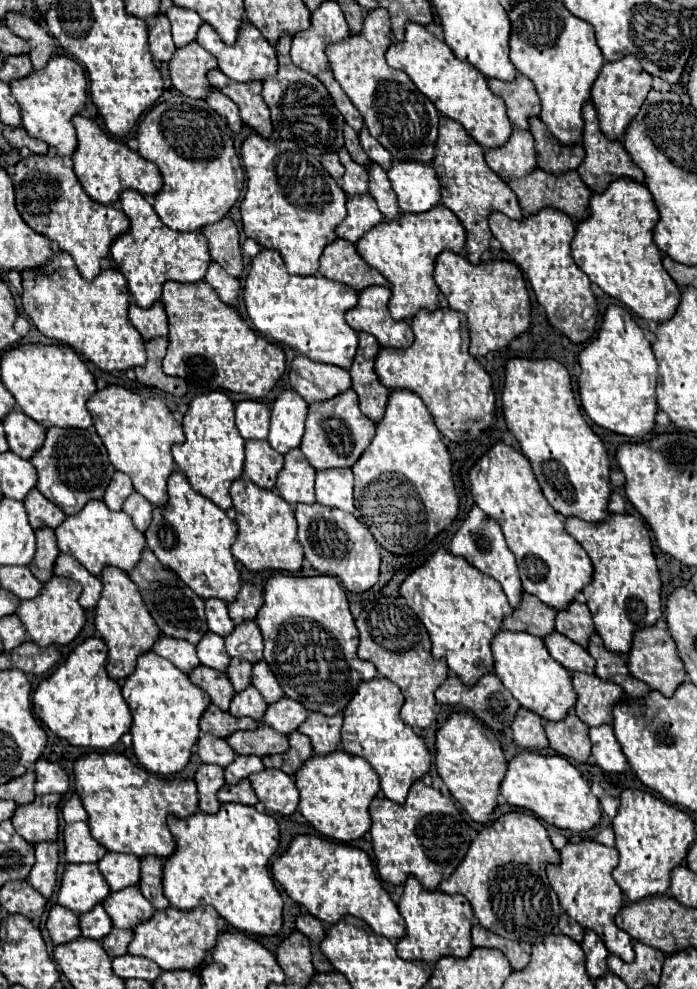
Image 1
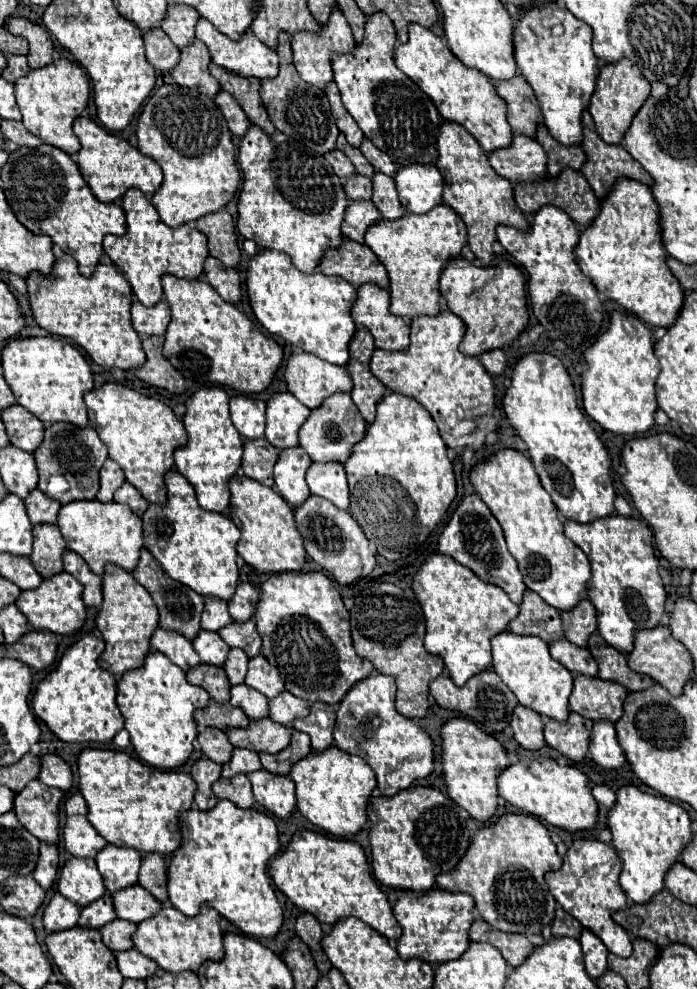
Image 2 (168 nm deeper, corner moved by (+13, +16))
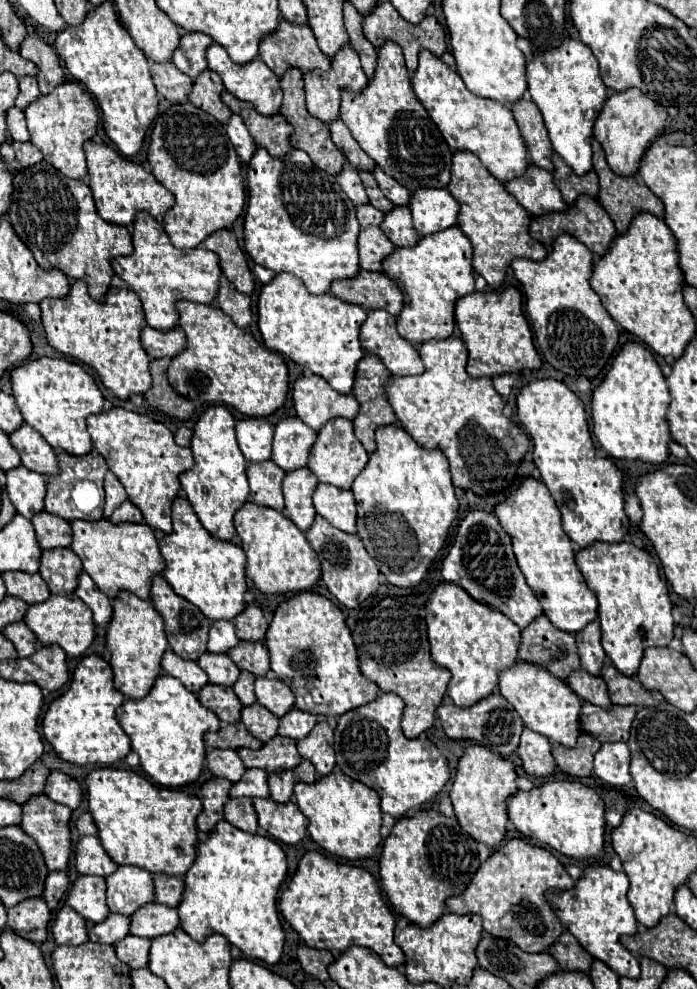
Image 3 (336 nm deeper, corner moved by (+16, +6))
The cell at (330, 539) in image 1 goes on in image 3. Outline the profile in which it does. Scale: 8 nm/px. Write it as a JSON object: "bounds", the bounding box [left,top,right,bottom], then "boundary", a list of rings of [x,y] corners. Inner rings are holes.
{"bounds":[306,516,380,608],"boundary":[[[316,516],[310,530],[306,530],[306,540],[320,560],[322,582],[346,608],[356,608],[362,600],[376,592],[380,584],[380,570],[356,534],[344,534],[342,530],[336,530],[332,524],[328,524],[324,518]]]}

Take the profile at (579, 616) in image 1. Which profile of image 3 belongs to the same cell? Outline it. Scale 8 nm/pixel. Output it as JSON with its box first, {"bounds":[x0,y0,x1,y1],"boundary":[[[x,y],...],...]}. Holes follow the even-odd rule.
{"bounds":[574,620,606,676],"boundary":[[[598,620],[590,622],[586,628],[576,632],[574,636],[576,636],[576,646],[578,646],[582,668],[586,672],[598,676],[600,668],[602,668],[602,662],[606,658],[606,654],[602,650],[602,644],[600,644],[600,622]]]}

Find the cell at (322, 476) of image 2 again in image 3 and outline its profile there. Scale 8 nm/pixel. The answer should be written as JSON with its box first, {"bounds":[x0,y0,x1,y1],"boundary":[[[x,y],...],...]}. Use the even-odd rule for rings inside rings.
{"bounds":[314,482,356,532],"boundary":[[[320,482],[314,494],[314,508],[332,526],[344,532],[356,532],[356,502],[350,490],[340,490],[338,486]]]}

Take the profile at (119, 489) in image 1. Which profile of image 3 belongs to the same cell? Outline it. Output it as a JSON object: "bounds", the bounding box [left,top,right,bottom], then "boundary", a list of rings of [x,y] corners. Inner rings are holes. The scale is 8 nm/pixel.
{"bounds":[104,472,128,518],"boundary":[[[108,472],[106,478],[104,478],[104,490],[106,490],[106,498],[104,498],[104,516],[110,518],[110,514],[114,512],[116,506],[120,506],[128,496],[126,496],[126,490],[124,486],[120,484],[120,480]]]}

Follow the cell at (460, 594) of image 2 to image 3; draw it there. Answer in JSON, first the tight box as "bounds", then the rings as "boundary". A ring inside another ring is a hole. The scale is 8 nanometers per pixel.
{"bounds":[424,582,520,706],"boundary":[[[440,582],[428,596],[424,610],[432,660],[452,674],[448,682],[452,702],[456,706],[472,706],[492,694],[498,688],[498,672],[512,666],[518,658],[520,628],[498,610],[468,598],[466,590],[452,586],[452,582]]]}

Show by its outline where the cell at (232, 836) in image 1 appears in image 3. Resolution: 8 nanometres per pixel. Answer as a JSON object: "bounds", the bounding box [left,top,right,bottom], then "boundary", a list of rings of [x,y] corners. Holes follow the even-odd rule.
{"bounds":[178,820,288,964],"boundary":[[[220,820],[206,840],[198,840],[196,860],[184,874],[184,894],[178,906],[180,928],[194,940],[218,932],[248,958],[276,964],[284,948],[284,932],[276,896],[288,872],[284,850],[262,834],[248,834]]]}

